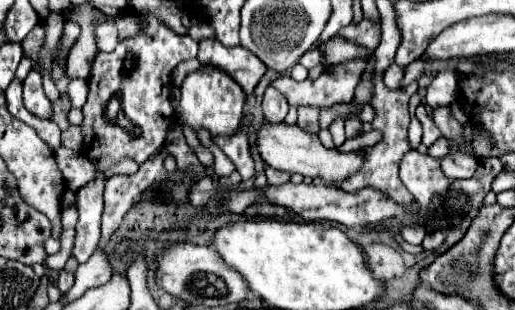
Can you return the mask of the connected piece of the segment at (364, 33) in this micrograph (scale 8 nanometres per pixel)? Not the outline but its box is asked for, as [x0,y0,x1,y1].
[337,18,379,57]

